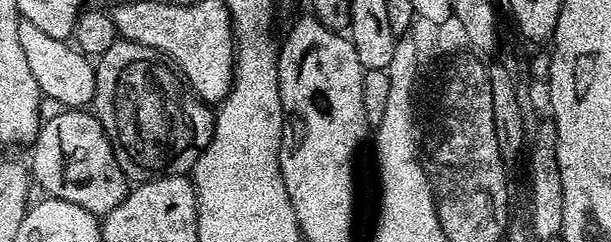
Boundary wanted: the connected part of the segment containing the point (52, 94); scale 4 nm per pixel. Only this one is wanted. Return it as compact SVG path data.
M23 18L17 19L18 42L26 53L26 62L34 74L34 82L38 82L41 93L68 110L80 110L93 103L96 95L96 70L93 61L75 47L65 41L50 38L50 34L42 34L34 22Z

